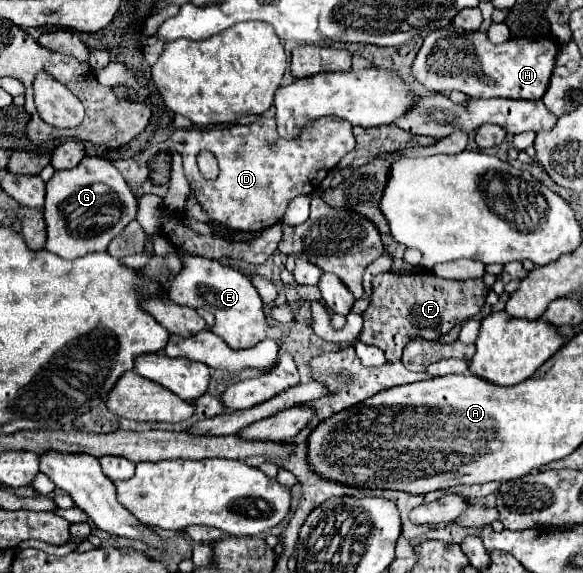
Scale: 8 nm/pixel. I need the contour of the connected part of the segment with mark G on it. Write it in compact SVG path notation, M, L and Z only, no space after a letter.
M86 156L76 168L54 172L54 176L46 182L46 206L44 206L44 222L46 222L46 250L62 256L62 258L80 258L90 252L106 252L110 240L122 232L122 228L136 218L136 198L130 192L122 174L112 166L110 160L102 156Z

